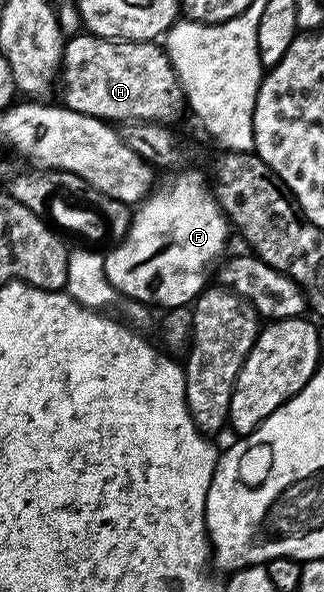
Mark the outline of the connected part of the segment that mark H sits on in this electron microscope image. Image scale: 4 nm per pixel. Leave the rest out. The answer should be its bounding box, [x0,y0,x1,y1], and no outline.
[60,31,184,123]

